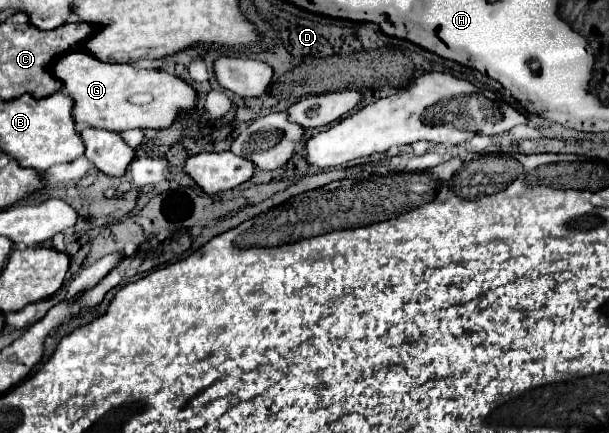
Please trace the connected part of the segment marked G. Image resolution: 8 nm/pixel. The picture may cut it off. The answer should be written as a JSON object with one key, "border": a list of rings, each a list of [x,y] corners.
{"border":[[[71,50],[71,54],[59,58],[59,62],[51,66],[51,74],[63,82],[63,90],[73,98],[73,118],[77,126],[111,132],[129,128],[167,128],[173,124],[175,114],[179,110],[191,110],[197,98],[187,82],[169,72],[133,68],[131,64],[105,64],[79,50]]]}

